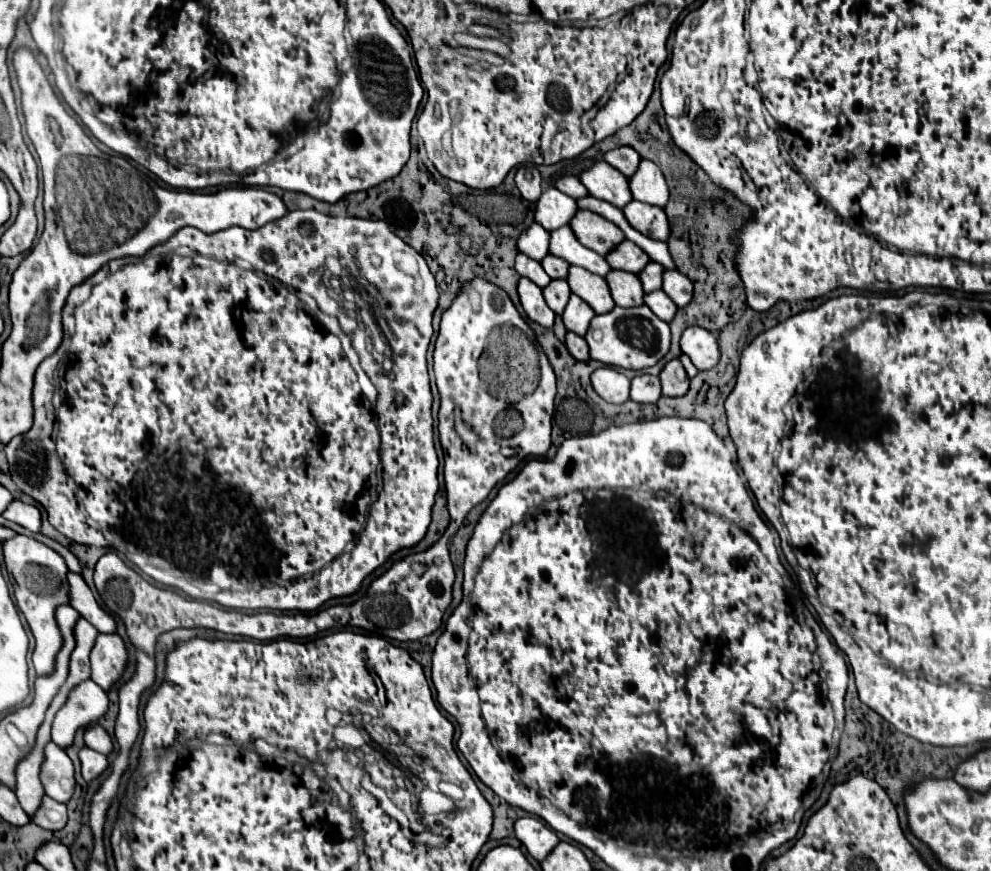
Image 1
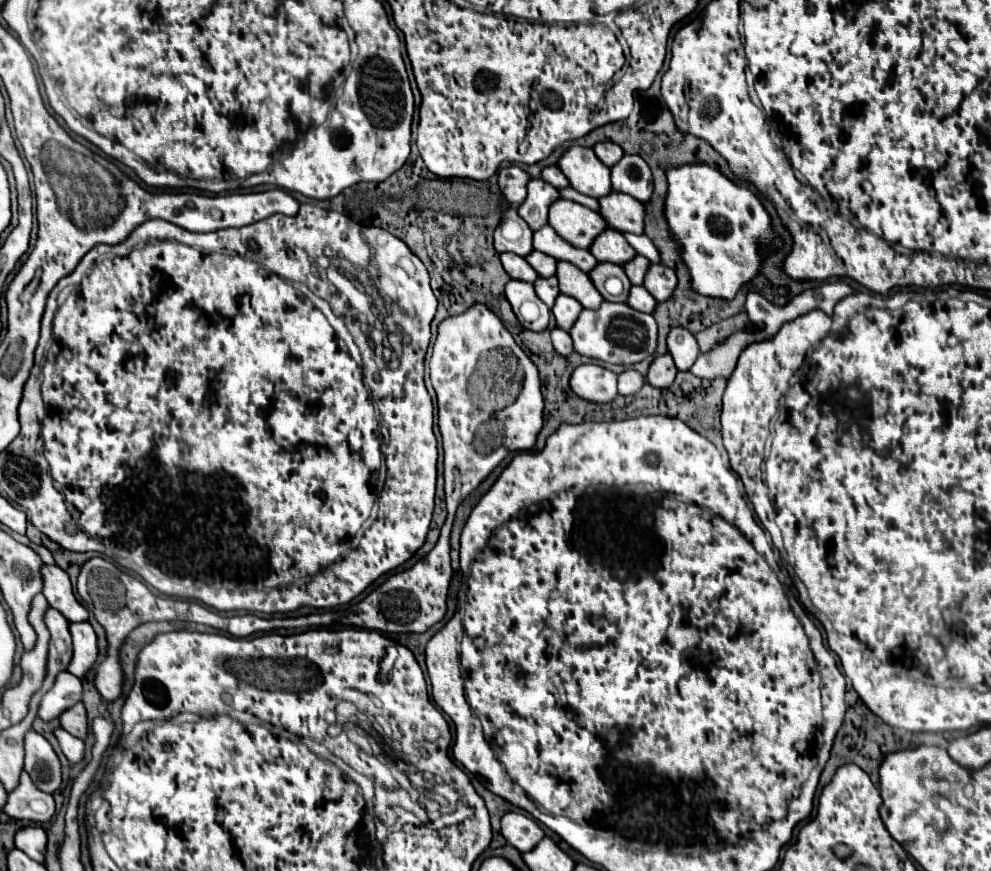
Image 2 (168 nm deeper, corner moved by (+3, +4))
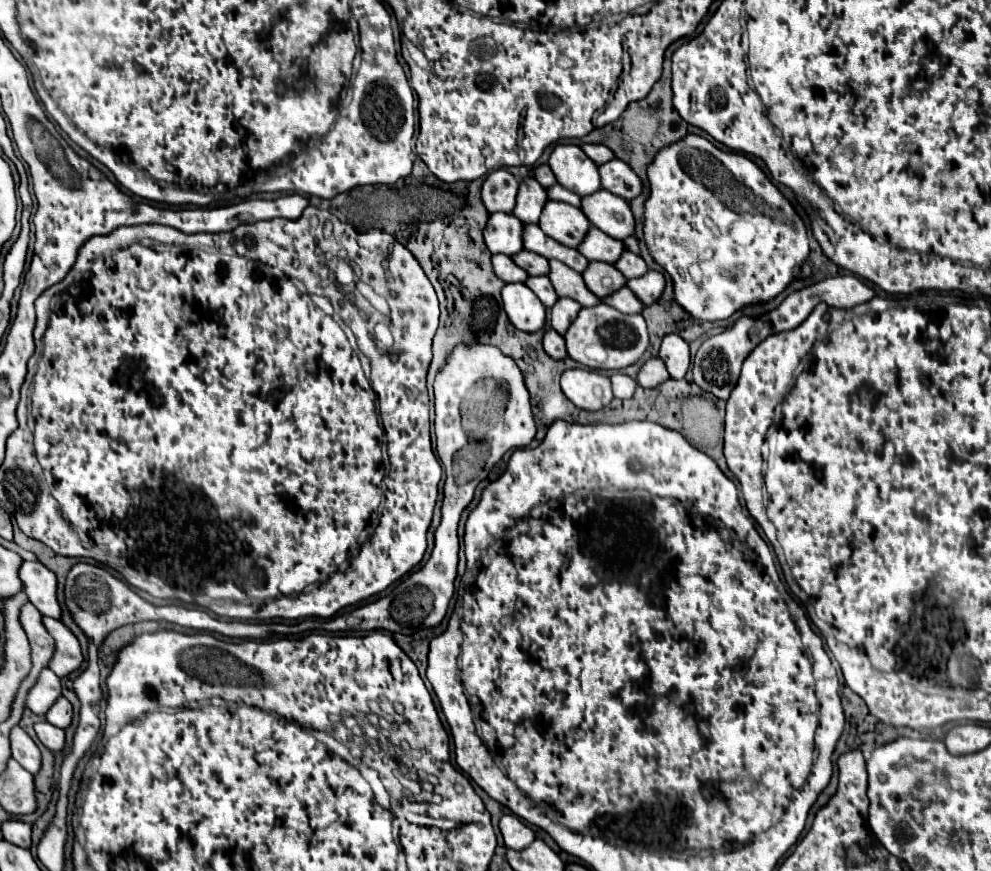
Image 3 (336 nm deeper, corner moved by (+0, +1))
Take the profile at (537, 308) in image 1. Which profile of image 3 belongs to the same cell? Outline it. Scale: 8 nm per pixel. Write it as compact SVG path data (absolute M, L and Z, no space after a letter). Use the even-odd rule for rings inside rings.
M505 284L501 290L503 308L509 322L523 332L537 332L545 324L545 306L525 284Z

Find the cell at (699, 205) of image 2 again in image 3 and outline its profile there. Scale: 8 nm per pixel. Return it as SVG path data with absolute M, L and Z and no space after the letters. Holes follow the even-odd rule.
M687 134L685 138L681 138L679 142L675 144L669 144L669 146L663 146L653 162L647 166L647 180L649 180L649 198L645 200L645 222L643 222L643 236L645 236L645 244L647 244L647 250L651 254L651 258L663 268L667 270L667 274L671 276L673 280L673 300L675 304L679 304L685 312L691 314L691 318L695 320L703 320L703 322L715 322L715 320L725 320L729 318L731 314L735 314L737 310L743 310L747 306L753 306L753 304L765 304L769 300L773 300L777 294L781 294L793 280L793 270L795 268L801 268L803 262L809 258L809 232L807 232L807 226L805 222L801 222L799 214L795 212L793 204L781 194L781 190L771 184L771 180L763 174L763 170L751 162L745 154L737 154L737 152L723 152L719 150L713 142L709 142L707 138L703 136L697 136L697 134ZM737 220L745 220L745 222L753 222L753 226L759 226L757 230L757 236L751 244L747 246L741 246L733 240L731 236L731 226L737 222Z

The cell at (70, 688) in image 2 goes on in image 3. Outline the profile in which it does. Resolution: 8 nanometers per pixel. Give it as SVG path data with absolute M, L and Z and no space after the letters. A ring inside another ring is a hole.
M45 668L35 686L29 690L25 706L35 712L37 716L43 716L49 710L49 704L53 704L53 700L57 700L57 696L61 696L61 684L59 678L53 676L53 672L49 672L49 668Z

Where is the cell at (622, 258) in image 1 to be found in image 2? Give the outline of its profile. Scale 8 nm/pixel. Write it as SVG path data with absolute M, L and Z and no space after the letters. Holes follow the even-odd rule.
M606 229L606 233L598 235L590 247L590 253L602 263L608 261L616 265L626 265L636 257L634 249L628 245L624 235L616 229Z

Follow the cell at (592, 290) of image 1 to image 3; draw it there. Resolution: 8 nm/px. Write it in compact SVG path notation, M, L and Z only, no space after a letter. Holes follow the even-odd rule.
M549 260L549 280L559 298L573 298L581 306L597 306L601 300L591 294L579 272L573 272L569 266L559 260Z

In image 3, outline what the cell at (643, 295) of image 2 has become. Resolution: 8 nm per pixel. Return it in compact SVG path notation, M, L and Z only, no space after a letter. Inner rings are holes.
M627 288L611 292L609 296L601 298L601 302L617 308L623 314L639 314L643 310L643 304L637 298L633 298L633 292L629 292Z

